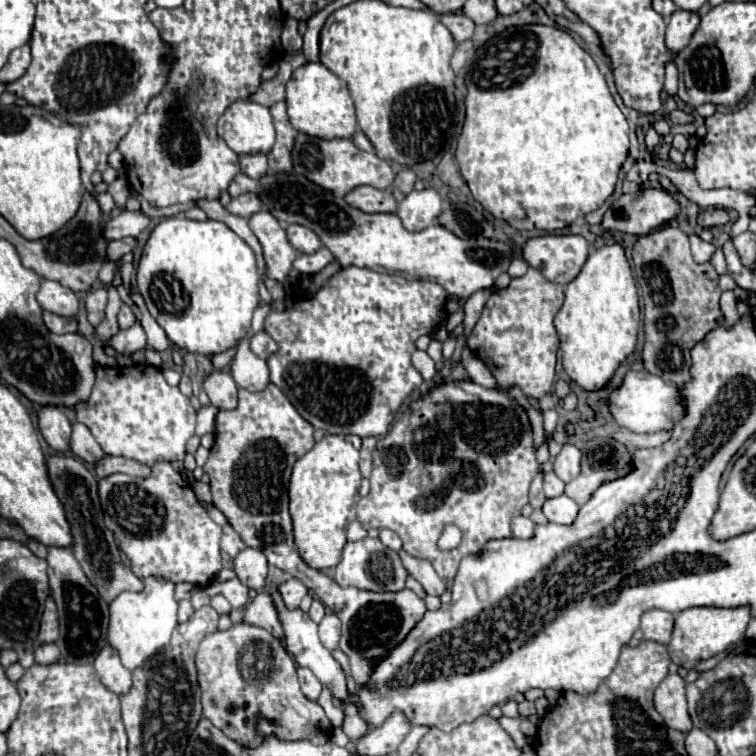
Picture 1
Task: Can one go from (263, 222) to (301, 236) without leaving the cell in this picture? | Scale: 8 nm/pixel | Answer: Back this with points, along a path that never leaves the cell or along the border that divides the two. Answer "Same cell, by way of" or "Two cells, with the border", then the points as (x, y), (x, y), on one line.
Two cells, with the border (285, 225), (285, 230), (288, 239), (291, 241), (291, 244), (295, 246), (295, 248), (298, 251)

